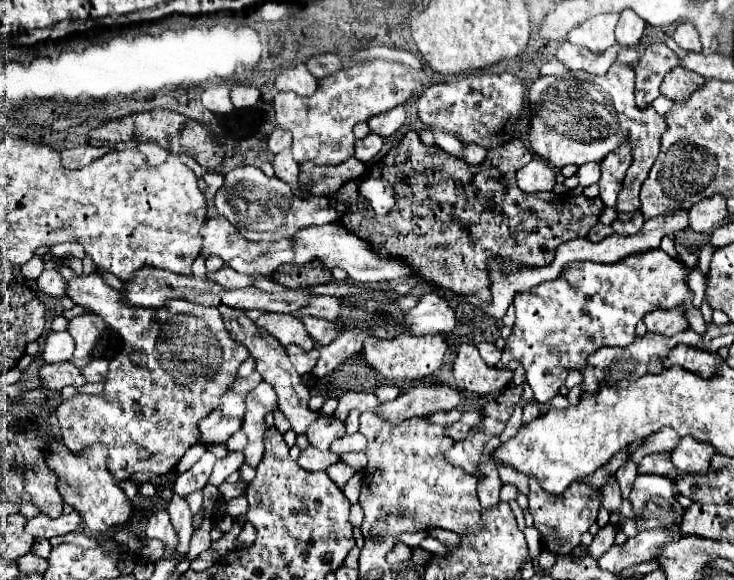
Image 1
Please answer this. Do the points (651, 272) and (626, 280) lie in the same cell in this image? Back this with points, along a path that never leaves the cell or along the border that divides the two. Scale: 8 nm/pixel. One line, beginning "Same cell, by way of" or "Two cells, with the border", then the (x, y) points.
Same cell, by way of (646, 281)

